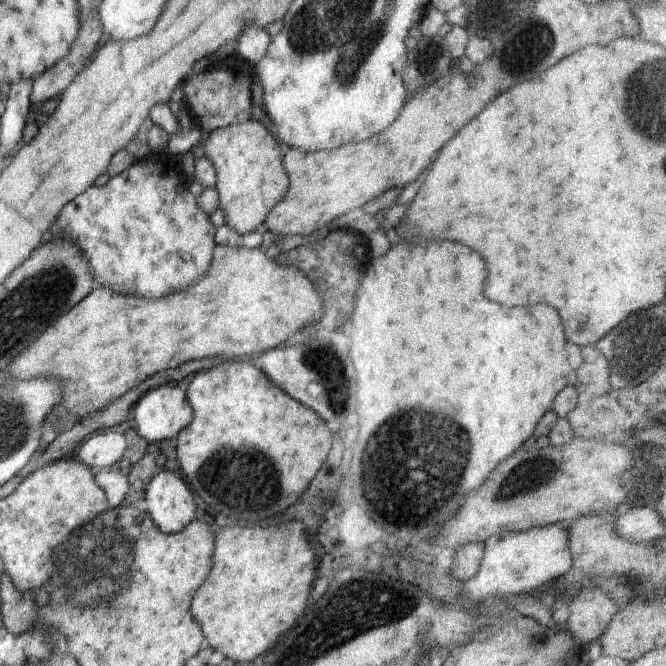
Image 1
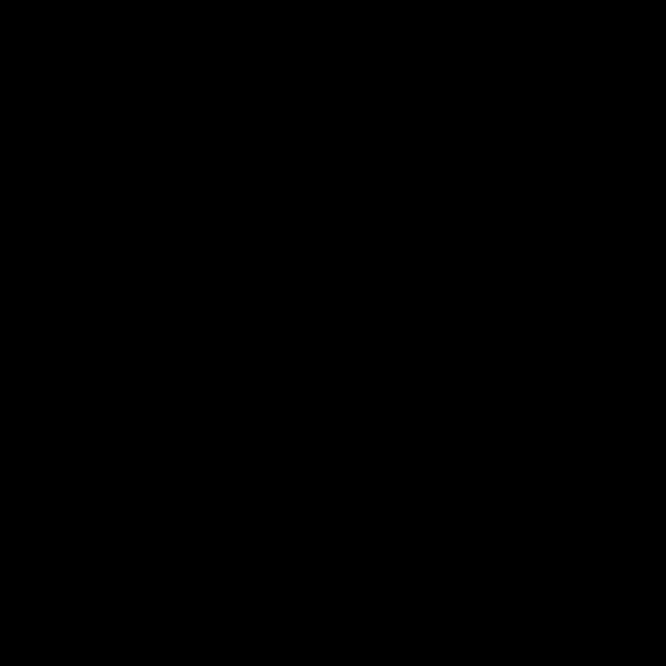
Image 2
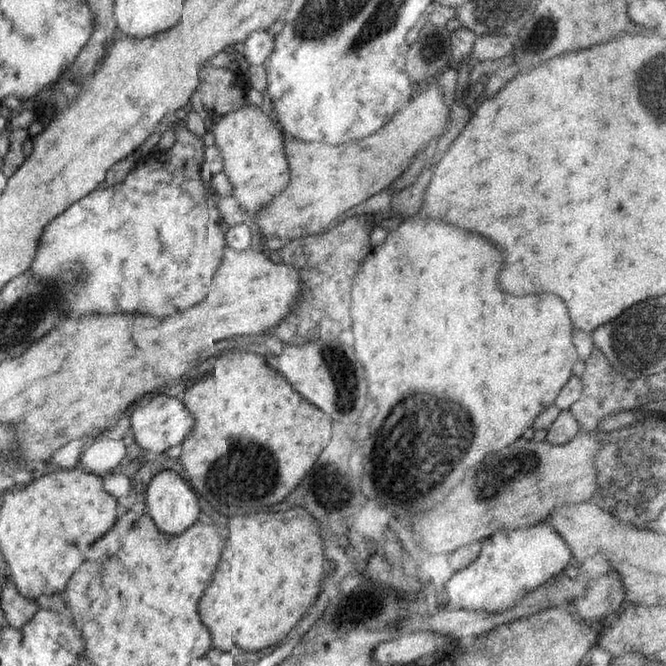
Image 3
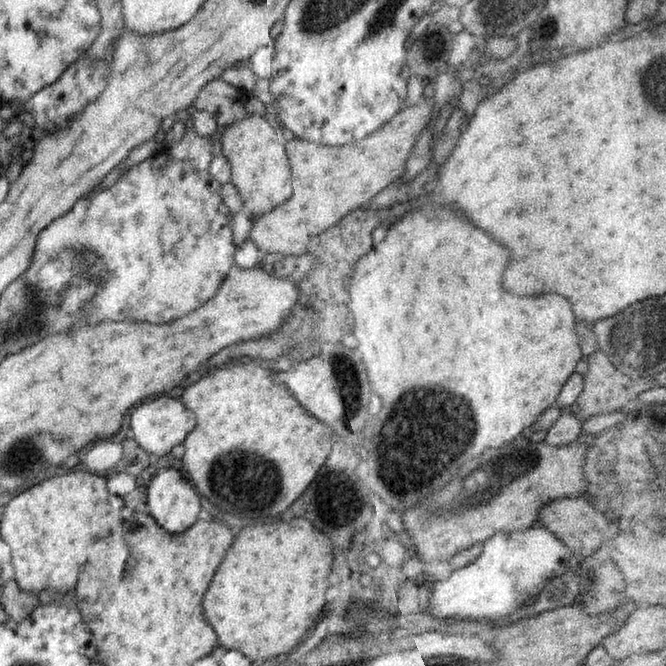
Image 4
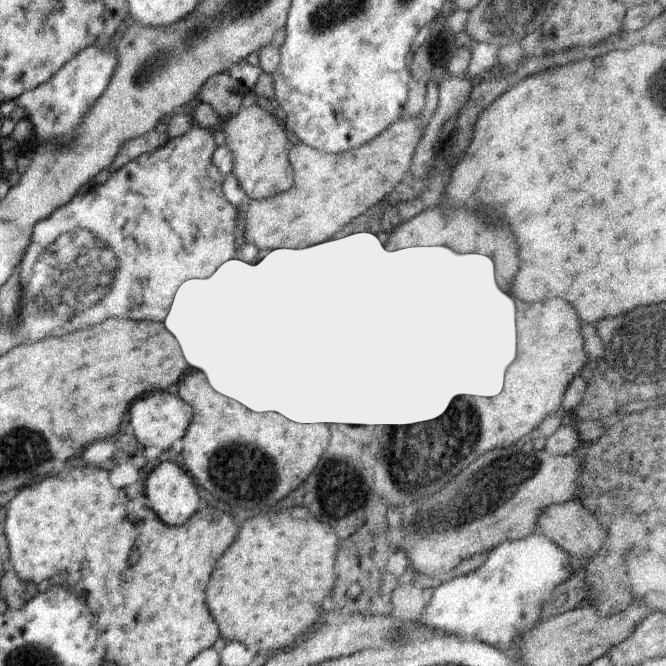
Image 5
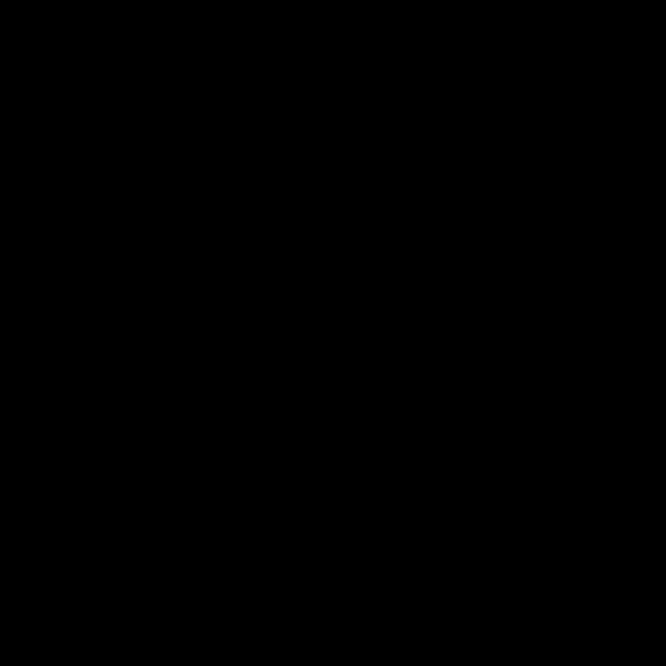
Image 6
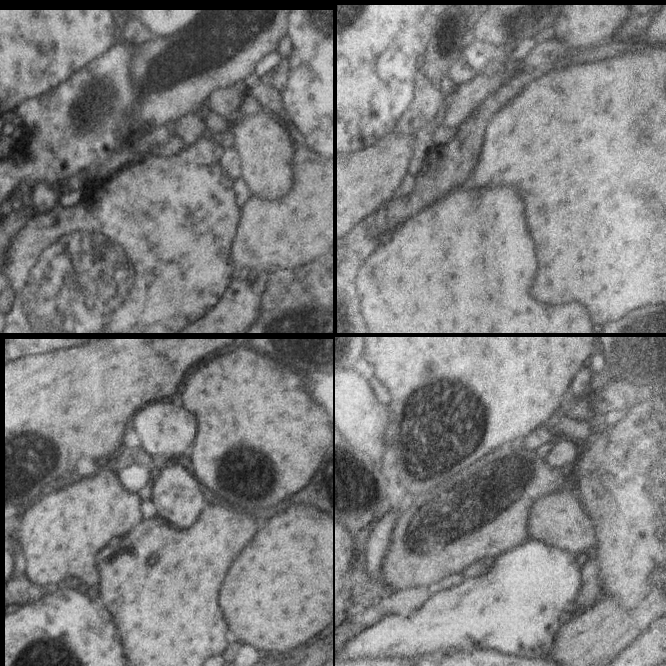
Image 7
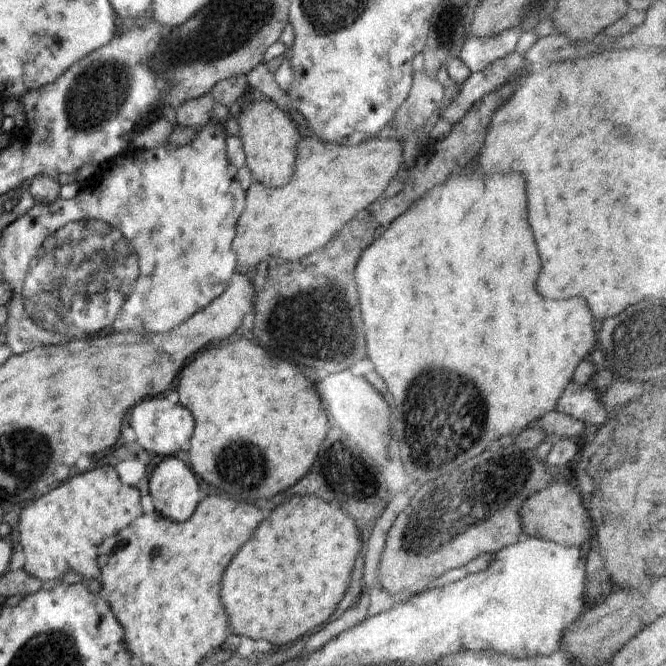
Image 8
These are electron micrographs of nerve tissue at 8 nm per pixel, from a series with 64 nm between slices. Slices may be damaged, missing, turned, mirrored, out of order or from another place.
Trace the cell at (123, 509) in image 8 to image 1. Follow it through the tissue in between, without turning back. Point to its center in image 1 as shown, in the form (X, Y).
(27, 529)

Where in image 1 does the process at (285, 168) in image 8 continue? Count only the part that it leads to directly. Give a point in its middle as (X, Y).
(251, 180)

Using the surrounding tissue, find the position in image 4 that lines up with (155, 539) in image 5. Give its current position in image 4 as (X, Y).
(156, 546)

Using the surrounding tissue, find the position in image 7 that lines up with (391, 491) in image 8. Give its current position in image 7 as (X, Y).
(392, 495)

